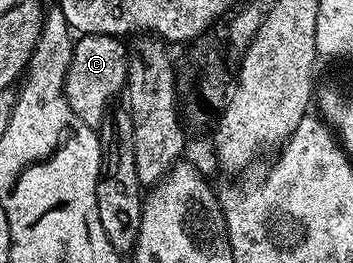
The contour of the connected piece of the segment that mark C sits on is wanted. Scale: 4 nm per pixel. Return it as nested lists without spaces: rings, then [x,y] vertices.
[[[85,33],[73,44],[72,66],[68,68],[64,94],[74,107],[74,115],[86,123],[86,127],[99,130],[109,116],[108,108],[116,96],[121,96],[128,79],[130,49],[121,38],[97,33]]]

